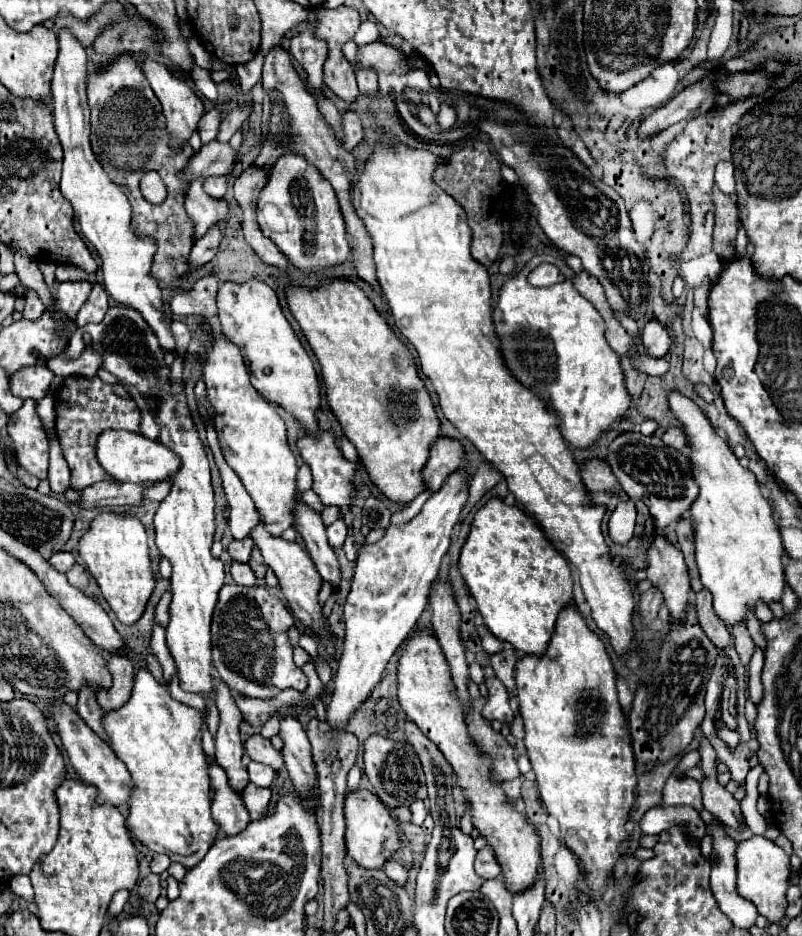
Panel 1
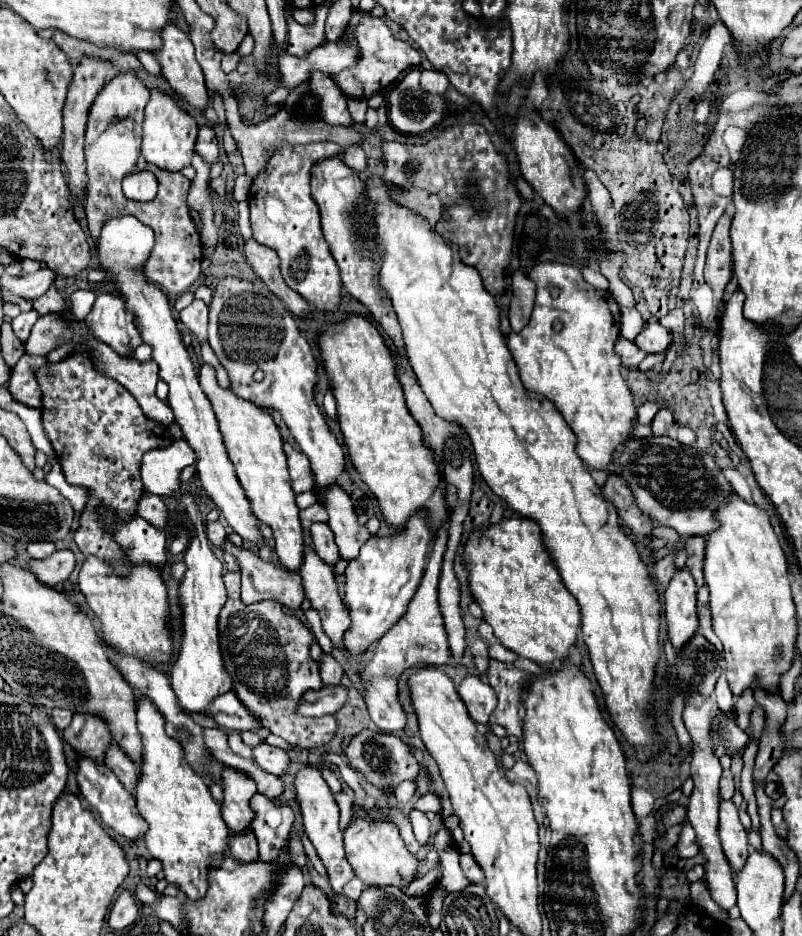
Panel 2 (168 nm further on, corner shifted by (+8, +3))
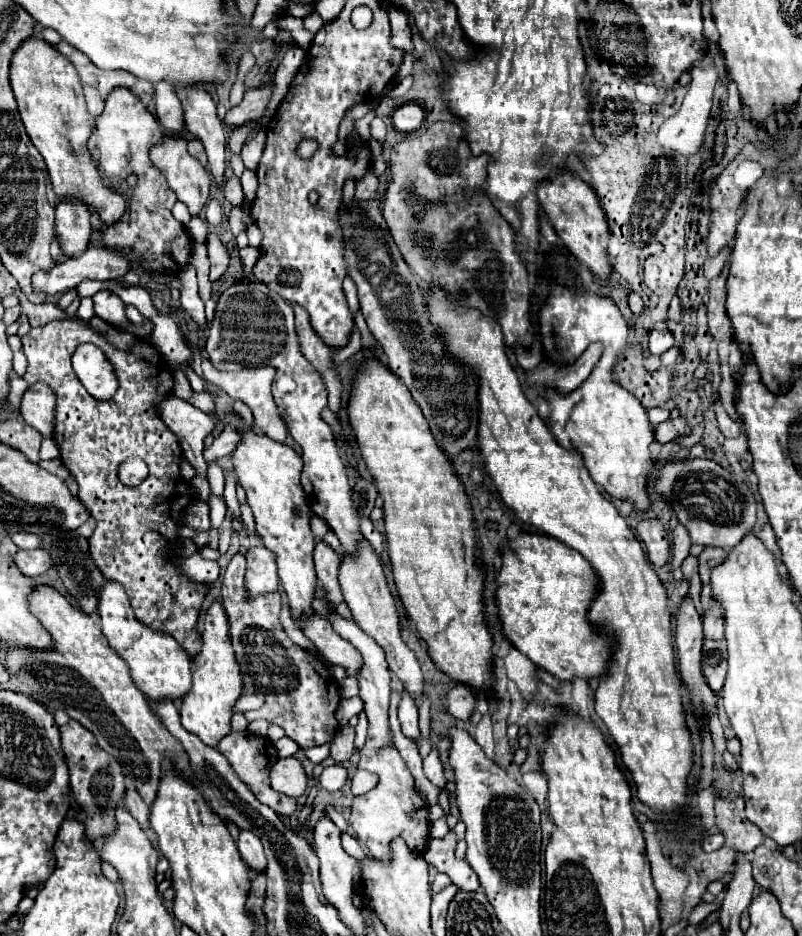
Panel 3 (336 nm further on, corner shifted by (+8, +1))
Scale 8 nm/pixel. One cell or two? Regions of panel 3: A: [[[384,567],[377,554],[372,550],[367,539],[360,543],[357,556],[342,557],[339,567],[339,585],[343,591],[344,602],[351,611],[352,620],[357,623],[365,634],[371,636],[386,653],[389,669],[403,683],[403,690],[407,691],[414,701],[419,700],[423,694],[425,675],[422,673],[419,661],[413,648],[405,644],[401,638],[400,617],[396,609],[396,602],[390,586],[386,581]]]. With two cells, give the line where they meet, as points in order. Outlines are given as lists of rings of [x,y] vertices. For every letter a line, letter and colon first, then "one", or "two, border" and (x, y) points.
A: one

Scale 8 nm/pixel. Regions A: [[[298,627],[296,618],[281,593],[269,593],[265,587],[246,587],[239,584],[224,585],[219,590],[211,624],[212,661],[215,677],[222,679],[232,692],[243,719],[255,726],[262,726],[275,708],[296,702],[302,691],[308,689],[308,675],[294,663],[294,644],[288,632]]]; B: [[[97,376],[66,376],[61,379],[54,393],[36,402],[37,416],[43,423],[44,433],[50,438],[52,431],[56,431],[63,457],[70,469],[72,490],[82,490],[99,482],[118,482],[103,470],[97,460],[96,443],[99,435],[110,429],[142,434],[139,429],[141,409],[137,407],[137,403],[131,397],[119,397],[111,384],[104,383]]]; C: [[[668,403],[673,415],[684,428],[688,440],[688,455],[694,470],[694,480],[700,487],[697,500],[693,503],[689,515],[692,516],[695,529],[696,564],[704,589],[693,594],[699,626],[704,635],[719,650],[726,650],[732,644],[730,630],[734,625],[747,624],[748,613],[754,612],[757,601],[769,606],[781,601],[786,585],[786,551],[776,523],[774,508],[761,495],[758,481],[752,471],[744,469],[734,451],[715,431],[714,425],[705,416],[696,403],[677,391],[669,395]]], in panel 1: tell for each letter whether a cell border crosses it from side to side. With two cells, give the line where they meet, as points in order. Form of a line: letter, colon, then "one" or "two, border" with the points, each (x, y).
A: two, border (301, 692), (296, 689), (286, 689), (269, 699), (256, 698), (240, 693), (235, 694)
B: two, border (51, 395), (54, 406), (54, 429)
C: two, border (704, 588), (711, 594), (714, 614), (729, 630)

